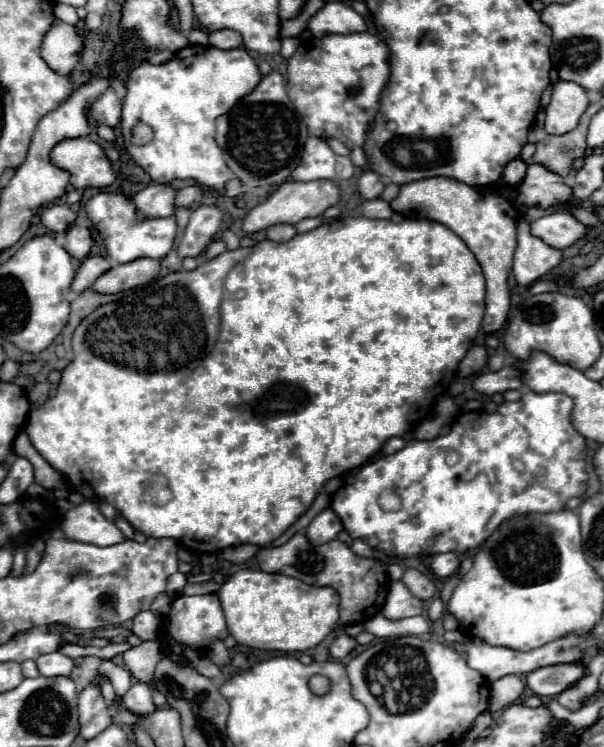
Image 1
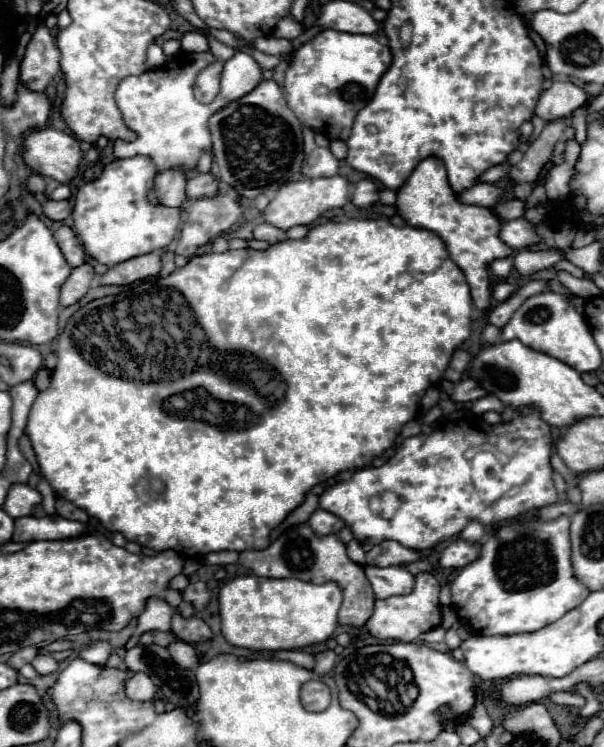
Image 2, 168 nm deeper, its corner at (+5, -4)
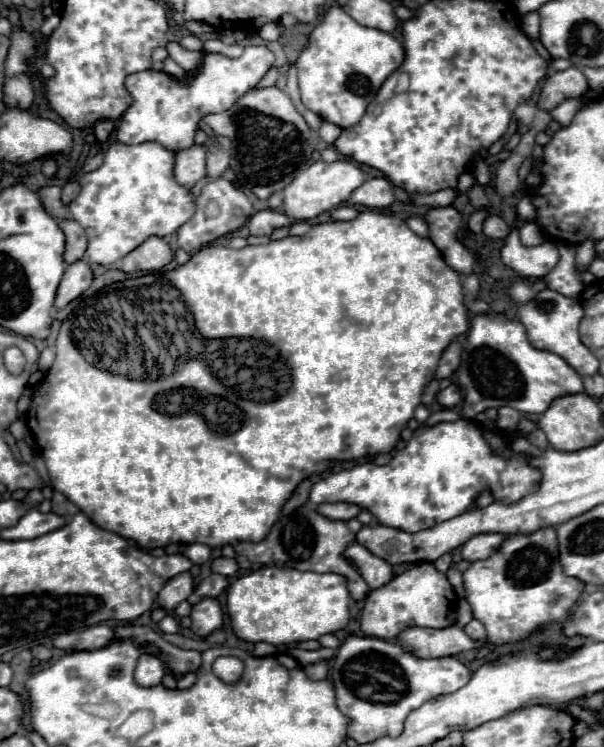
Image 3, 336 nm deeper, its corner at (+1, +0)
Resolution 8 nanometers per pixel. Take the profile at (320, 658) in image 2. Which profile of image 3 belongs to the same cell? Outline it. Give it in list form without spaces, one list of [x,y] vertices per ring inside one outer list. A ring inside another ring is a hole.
[[[317,662],[317,664],[309,664],[303,668],[305,674],[309,674],[309,678],[313,680],[325,680],[327,678],[327,662]]]

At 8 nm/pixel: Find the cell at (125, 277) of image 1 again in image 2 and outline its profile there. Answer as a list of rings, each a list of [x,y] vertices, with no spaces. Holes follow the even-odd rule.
[[[151,252],[151,254],[143,254],[143,256],[131,258],[127,262],[121,262],[117,266],[109,268],[101,276],[101,284],[103,286],[127,286],[137,280],[151,278],[151,276],[159,274],[159,270],[161,270],[161,258],[159,258],[159,254]]]

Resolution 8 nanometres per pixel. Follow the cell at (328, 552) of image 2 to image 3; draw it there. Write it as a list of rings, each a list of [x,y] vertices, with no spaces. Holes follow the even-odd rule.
[[[301,506],[291,516],[281,516],[273,524],[267,538],[261,540],[259,544],[251,544],[251,542],[235,544],[235,554],[245,556],[249,562],[257,562],[257,564],[265,564],[265,566],[285,564],[285,566],[293,566],[297,570],[341,574],[341,576],[347,578],[351,596],[355,600],[361,600],[369,592],[369,586],[359,576],[359,572],[341,554],[353,540],[355,540],[355,534],[347,528],[345,522],[333,522],[333,520],[325,518],[323,514],[319,514],[317,510]]]

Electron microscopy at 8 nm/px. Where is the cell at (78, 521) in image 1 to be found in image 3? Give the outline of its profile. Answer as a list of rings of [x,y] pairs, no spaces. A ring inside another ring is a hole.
[[[29,510],[15,526],[11,528],[3,528],[1,536],[3,540],[31,540],[37,536],[43,536],[47,532],[53,532],[57,528],[61,528],[65,524],[65,520],[53,512],[43,514],[39,510]]]

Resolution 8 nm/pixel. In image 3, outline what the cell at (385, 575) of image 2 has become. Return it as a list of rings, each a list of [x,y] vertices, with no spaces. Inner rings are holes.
[[[351,542],[347,548],[345,548],[345,560],[349,560],[355,570],[367,580],[369,588],[375,590],[375,588],[381,588],[383,584],[387,584],[391,578],[393,578],[393,572],[391,572],[391,566],[377,558],[375,554],[371,554],[369,550],[365,550],[361,544],[357,542]]]

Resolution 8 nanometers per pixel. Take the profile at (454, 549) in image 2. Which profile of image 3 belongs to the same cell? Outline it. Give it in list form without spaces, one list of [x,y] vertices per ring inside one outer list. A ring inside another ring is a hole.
[[[477,534],[463,544],[461,554],[469,562],[489,558],[489,554],[493,554],[493,550],[497,550],[497,546],[501,546],[505,538],[507,538],[505,534]]]

